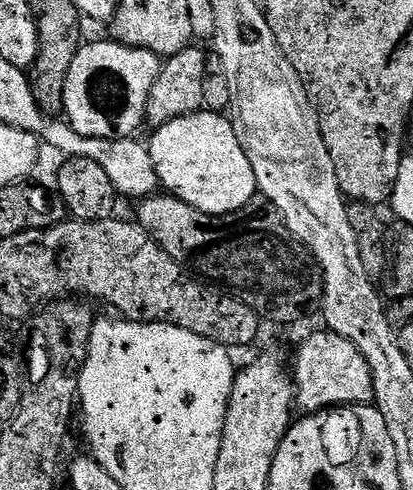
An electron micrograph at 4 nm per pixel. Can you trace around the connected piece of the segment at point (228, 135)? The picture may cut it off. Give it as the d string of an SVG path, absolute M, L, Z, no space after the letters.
M208 110L175 118L156 129L153 140L148 141L160 187L168 195L178 196L195 206L195 210L216 216L246 208L258 195L255 170L251 170L251 162L247 162L234 121L225 118Z

